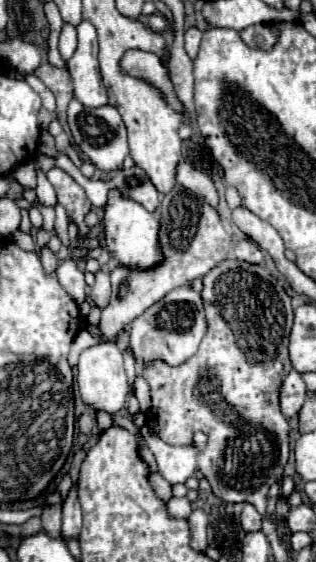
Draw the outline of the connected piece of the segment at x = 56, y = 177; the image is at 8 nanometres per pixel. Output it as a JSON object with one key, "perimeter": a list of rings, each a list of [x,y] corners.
{"perimeter":[[[51,168],[51,170],[47,172],[47,178],[49,178],[49,182],[53,184],[53,188],[55,188],[55,192],[57,192],[59,204],[67,210],[67,216],[69,216],[73,222],[77,222],[77,226],[79,226],[79,230],[81,230],[79,236],[85,236],[89,228],[85,226],[83,218],[85,218],[85,214],[91,210],[91,202],[87,200],[83,188],[81,188],[67,172],[63,172],[61,168]]]}

